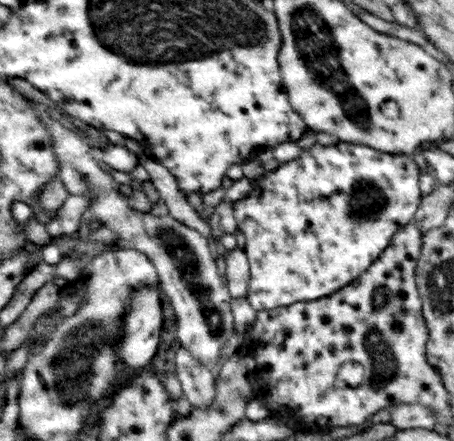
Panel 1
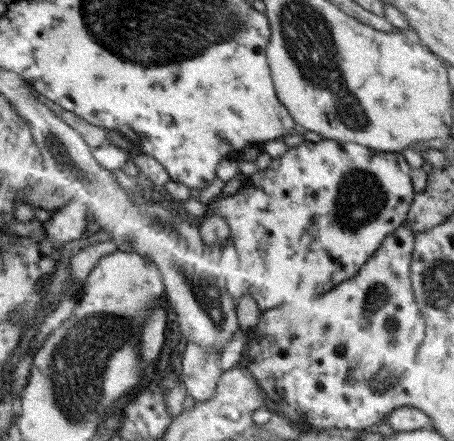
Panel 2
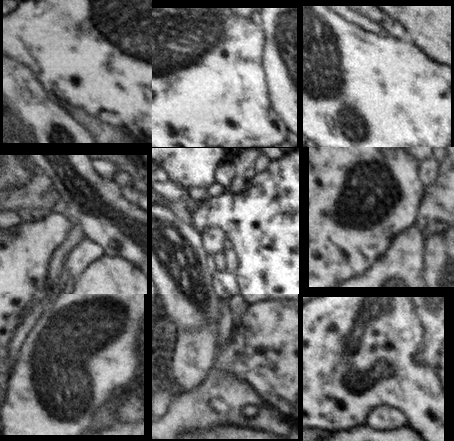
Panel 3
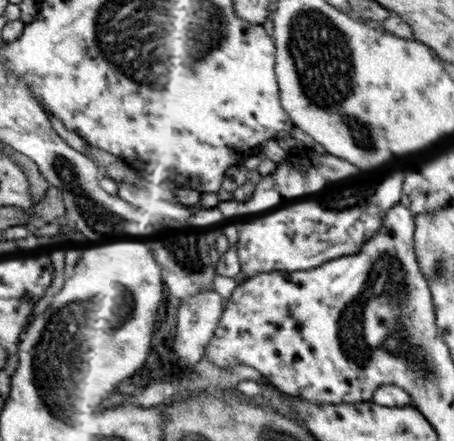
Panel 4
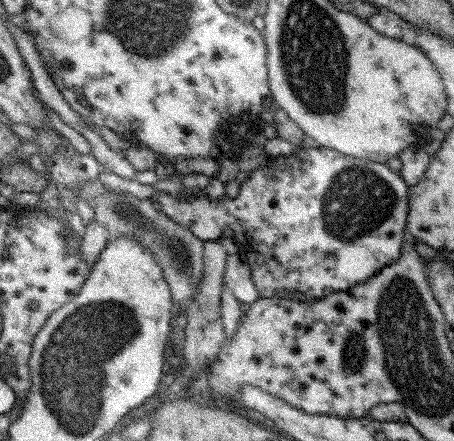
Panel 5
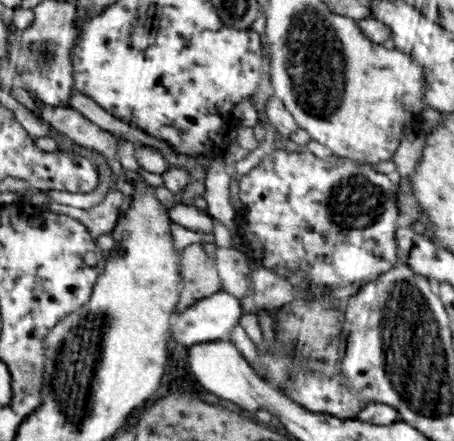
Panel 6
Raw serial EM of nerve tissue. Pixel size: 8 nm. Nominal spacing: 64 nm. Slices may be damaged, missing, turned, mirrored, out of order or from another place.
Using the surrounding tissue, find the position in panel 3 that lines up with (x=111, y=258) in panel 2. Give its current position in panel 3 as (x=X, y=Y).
(x=100, y=262)

